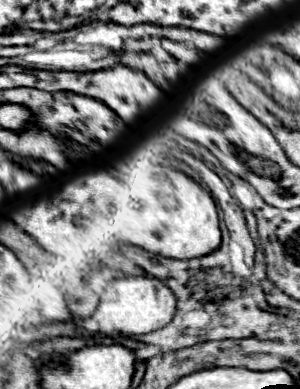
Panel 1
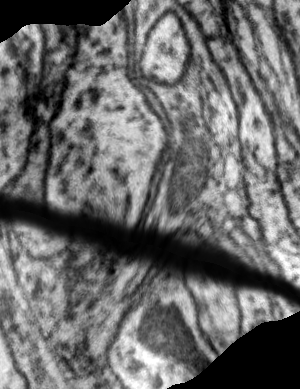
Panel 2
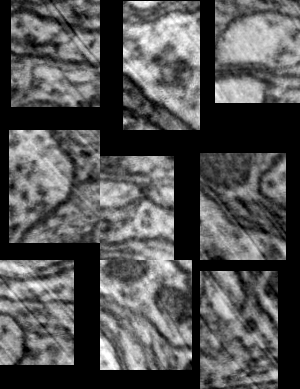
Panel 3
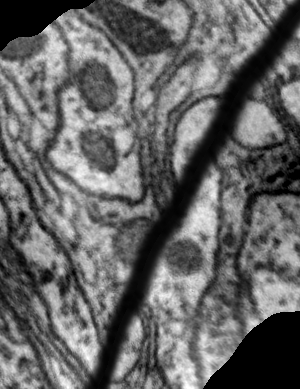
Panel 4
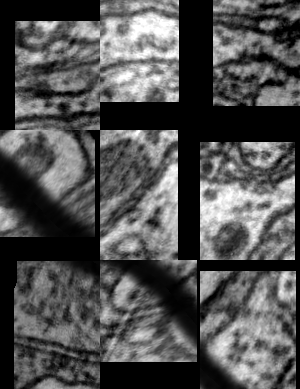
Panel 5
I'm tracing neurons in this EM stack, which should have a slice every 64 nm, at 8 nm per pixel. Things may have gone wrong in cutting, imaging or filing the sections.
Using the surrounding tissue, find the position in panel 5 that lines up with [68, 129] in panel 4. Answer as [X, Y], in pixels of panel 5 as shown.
[9, 146]

